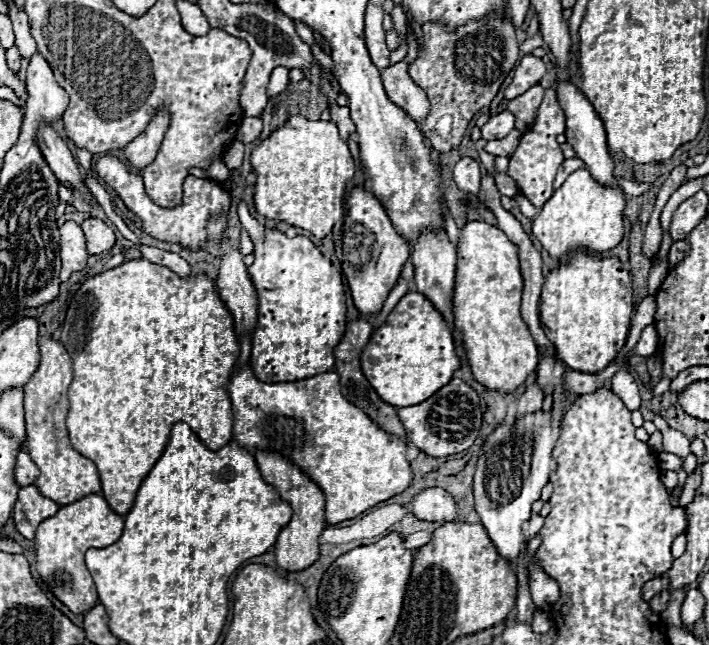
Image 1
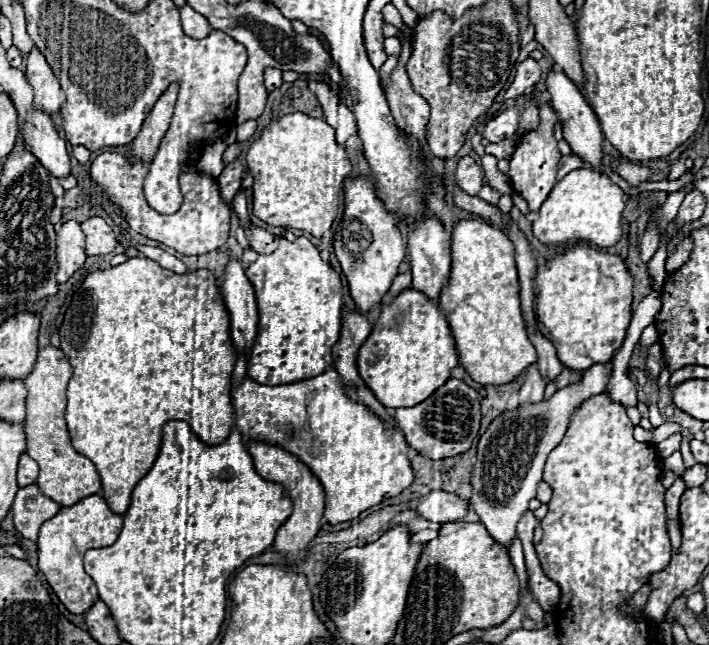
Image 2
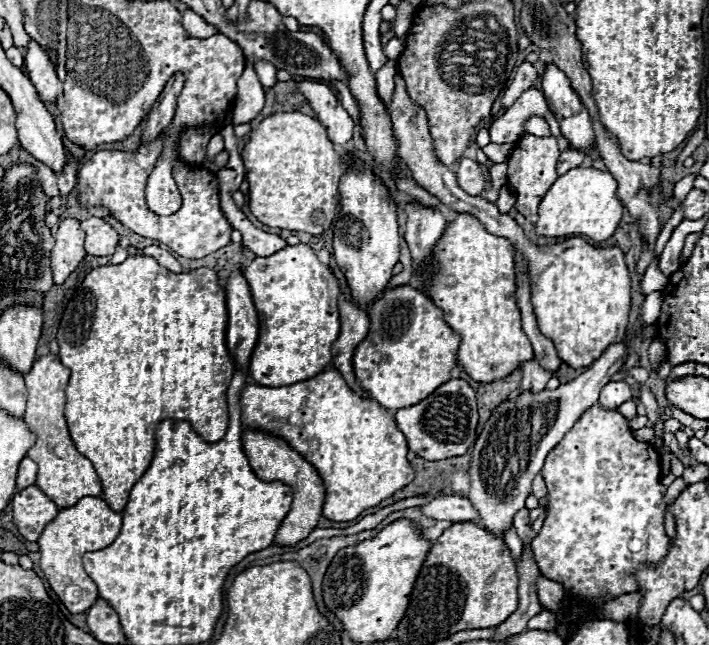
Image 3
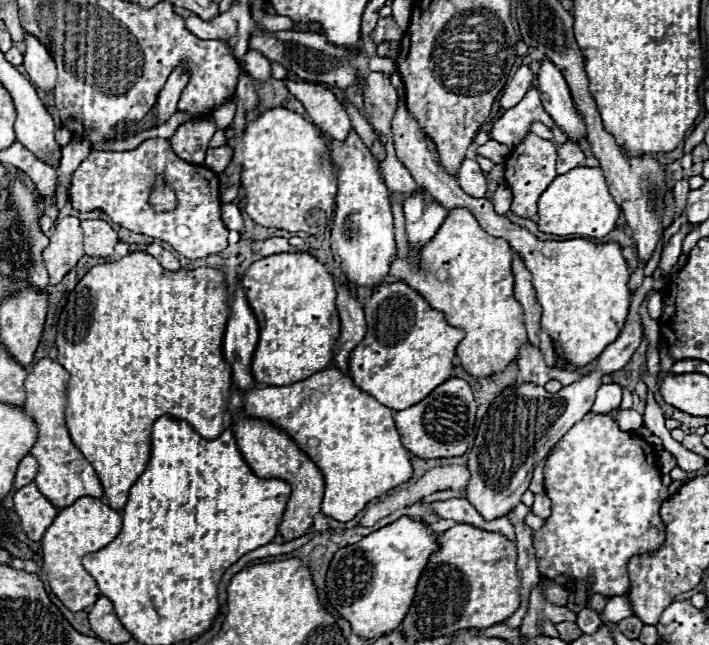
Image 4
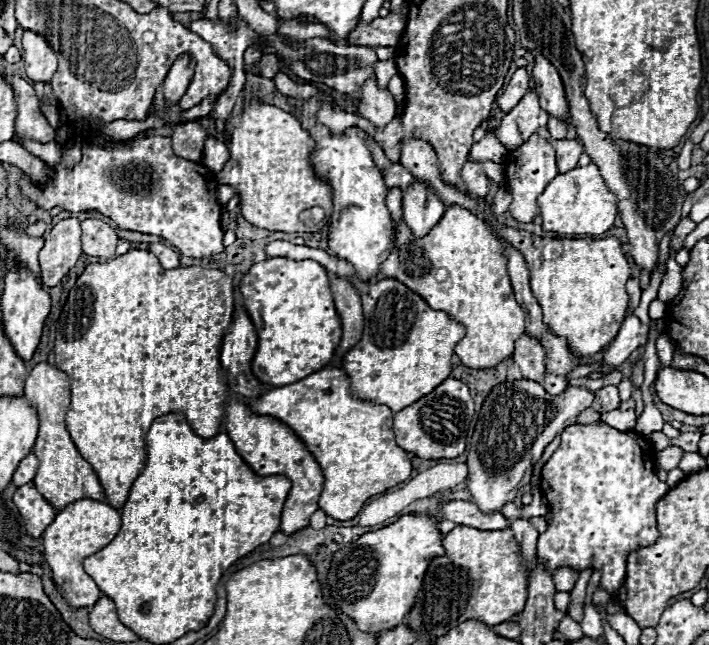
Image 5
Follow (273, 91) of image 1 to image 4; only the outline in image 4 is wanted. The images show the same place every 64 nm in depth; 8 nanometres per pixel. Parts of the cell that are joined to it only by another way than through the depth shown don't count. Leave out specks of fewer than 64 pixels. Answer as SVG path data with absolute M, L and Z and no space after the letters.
M246 52L244 56L244 70L248 74L252 74L256 80L264 82L264 80L270 80L270 60L260 56L258 52Z

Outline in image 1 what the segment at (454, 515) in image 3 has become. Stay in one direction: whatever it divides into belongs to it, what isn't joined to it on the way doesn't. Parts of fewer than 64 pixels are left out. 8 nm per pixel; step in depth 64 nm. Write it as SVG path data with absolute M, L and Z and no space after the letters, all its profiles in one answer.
M442 488L422 490L420 494L412 498L410 506L412 506L414 516L418 516L420 520L428 520L428 522L440 522L440 520L450 522L458 514L458 504Z

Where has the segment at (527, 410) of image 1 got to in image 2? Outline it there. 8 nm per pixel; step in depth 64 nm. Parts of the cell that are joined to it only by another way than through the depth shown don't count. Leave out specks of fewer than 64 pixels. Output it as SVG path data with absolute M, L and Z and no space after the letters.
M532 364L526 370L526 382L520 390L520 404L538 404L544 398L544 386L546 386L546 380L538 374L536 366Z

